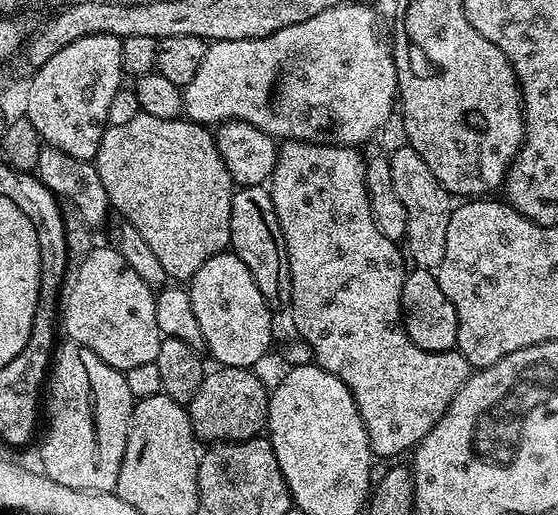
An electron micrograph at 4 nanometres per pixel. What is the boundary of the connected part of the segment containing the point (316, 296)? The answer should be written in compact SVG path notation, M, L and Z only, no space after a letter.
M284 140L275 155L269 192L289 255L289 314L299 332L296 334L309 343L314 364L337 375L349 387L365 423L372 454L390 459L414 450L419 440L433 431L473 370L454 348L443 353L422 350L407 334L401 303L402 283L408 274L403 269L405 253L396 242L385 239L373 223L365 183L367 161L359 153L350 145Z

